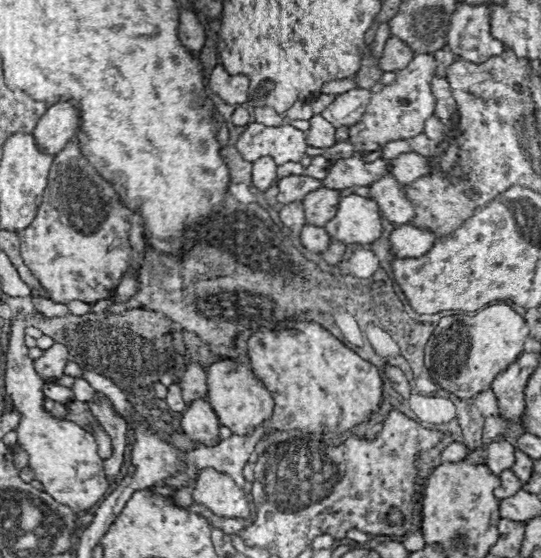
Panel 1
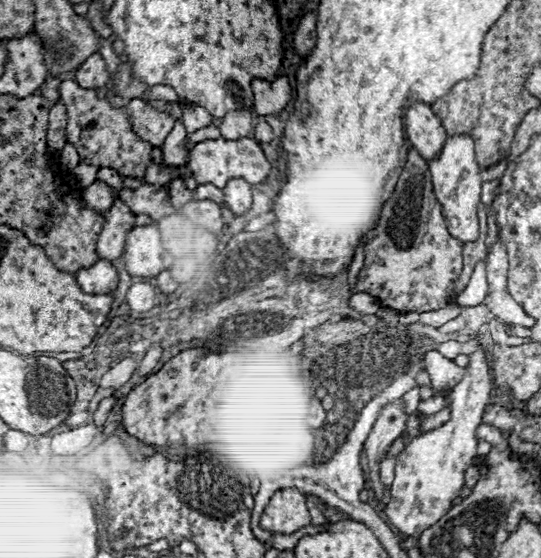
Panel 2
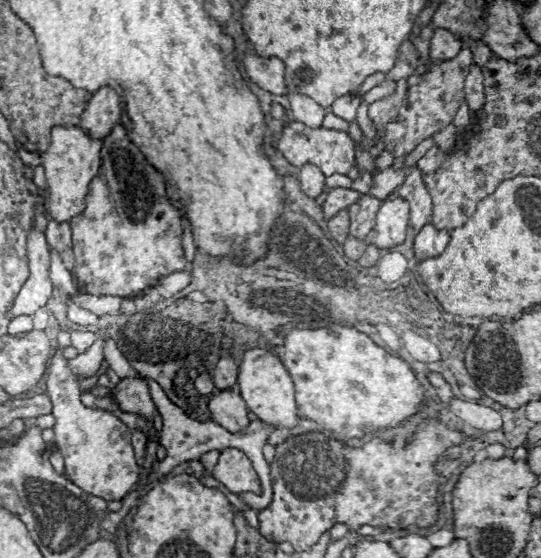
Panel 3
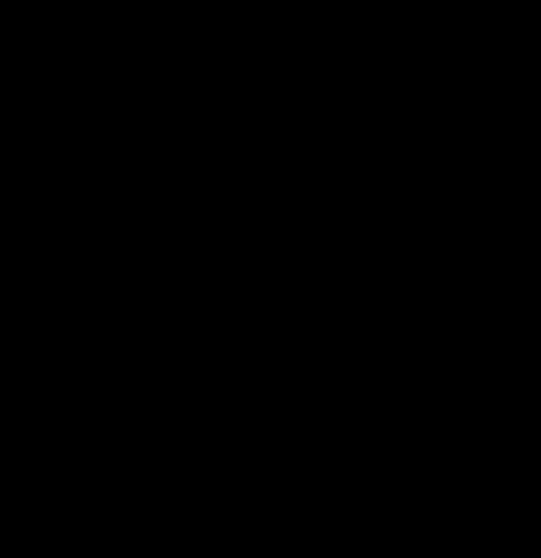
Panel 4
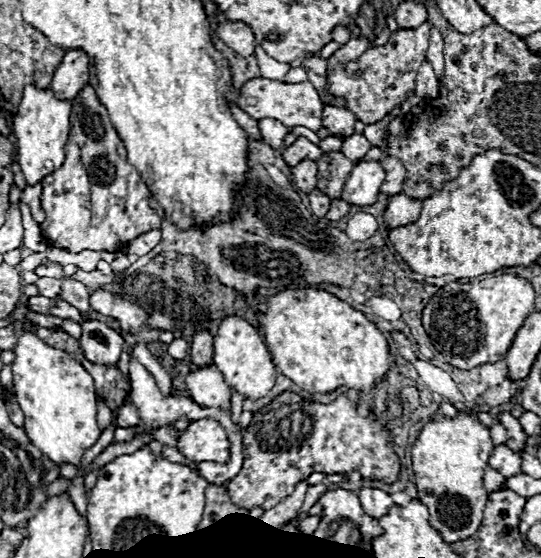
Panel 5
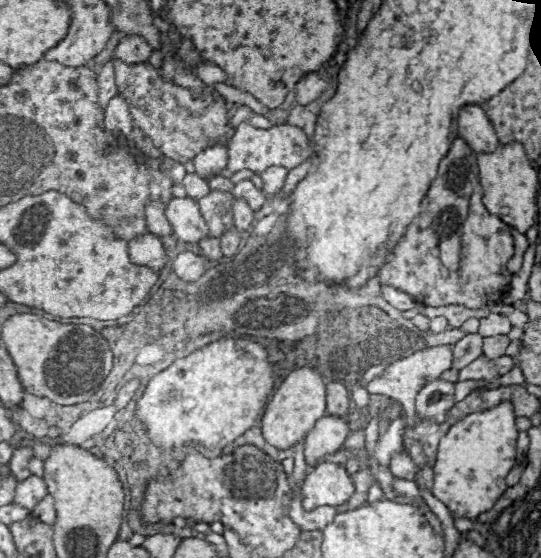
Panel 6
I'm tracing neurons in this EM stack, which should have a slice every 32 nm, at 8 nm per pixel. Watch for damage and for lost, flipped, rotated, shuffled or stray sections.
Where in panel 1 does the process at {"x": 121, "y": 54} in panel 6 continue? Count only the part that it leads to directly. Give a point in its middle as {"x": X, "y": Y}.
{"x": 396, "y": 56}

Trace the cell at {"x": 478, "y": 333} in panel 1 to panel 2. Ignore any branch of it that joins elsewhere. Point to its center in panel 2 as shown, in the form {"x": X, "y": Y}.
{"x": 31, "y": 396}

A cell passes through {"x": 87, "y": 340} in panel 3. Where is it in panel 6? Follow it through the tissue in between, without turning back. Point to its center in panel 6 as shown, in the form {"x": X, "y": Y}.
{"x": 494, "y": 347}

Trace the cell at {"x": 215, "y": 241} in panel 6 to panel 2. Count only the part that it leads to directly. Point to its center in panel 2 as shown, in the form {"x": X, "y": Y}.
{"x": 167, "y": 283}

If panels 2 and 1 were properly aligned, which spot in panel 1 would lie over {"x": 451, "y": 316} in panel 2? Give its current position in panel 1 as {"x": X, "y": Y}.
{"x": 40, "y": 309}

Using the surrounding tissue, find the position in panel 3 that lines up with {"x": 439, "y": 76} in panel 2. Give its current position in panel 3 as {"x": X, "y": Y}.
{"x": 81, "y": 69}

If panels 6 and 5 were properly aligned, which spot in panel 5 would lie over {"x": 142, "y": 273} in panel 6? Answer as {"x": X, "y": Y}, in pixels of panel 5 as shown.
{"x": 404, "y": 232}

